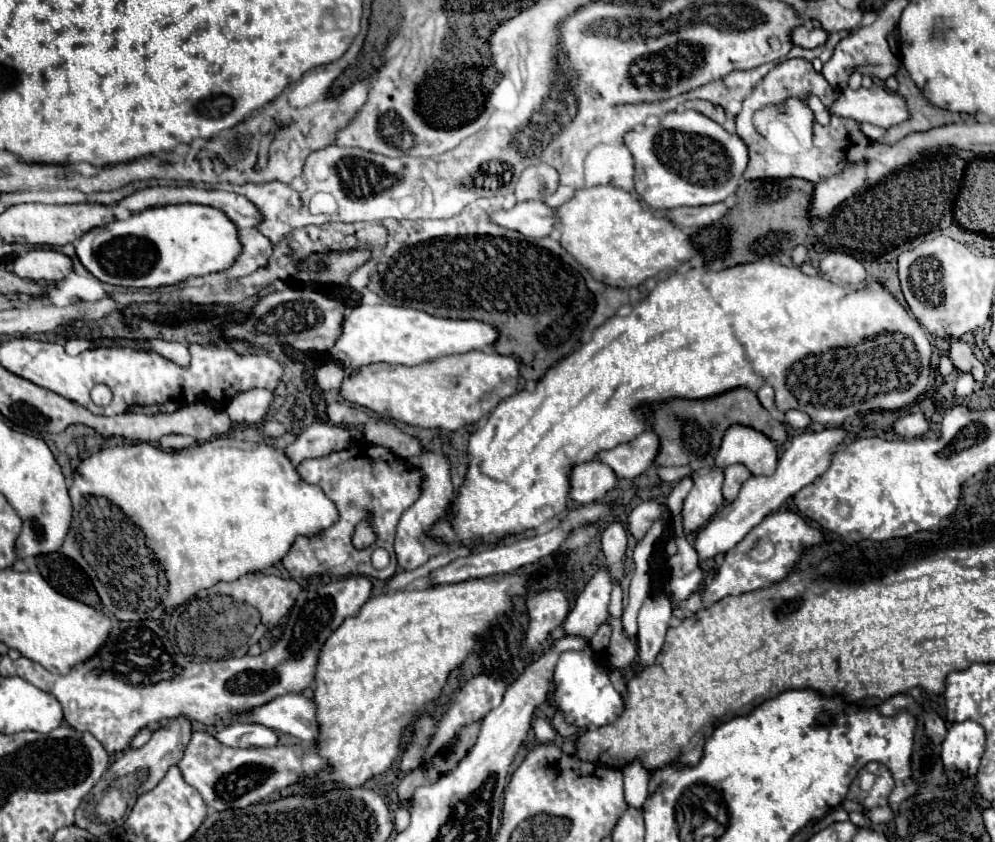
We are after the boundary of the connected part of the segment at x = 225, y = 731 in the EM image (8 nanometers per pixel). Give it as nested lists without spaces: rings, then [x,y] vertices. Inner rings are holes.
[[[235,721],[231,725],[221,727],[215,733],[215,739],[227,747],[271,747],[277,743],[277,733],[257,725],[257,723],[243,723]]]

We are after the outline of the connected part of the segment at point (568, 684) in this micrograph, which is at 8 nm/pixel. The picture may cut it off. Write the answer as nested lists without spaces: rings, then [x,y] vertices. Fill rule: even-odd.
[[[591,649],[567,651],[559,657],[559,663],[555,667],[555,693],[551,701],[559,711],[565,713],[565,719],[575,727],[601,727],[613,723],[623,713],[623,699],[613,689],[607,673],[595,665],[595,653]]]

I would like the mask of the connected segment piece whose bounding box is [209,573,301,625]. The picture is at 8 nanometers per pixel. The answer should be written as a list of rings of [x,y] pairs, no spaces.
[[[249,573],[231,583],[217,583],[209,591],[211,595],[229,595],[241,603],[247,603],[261,613],[261,623],[277,625],[295,605],[301,585],[293,579]]]

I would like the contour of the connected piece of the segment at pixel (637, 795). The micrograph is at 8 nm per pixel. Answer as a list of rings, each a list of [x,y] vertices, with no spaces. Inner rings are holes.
[[[635,761],[623,769],[623,775],[625,775],[625,799],[627,799],[629,807],[641,809],[649,795],[649,791],[647,791],[649,771],[639,761]]]

